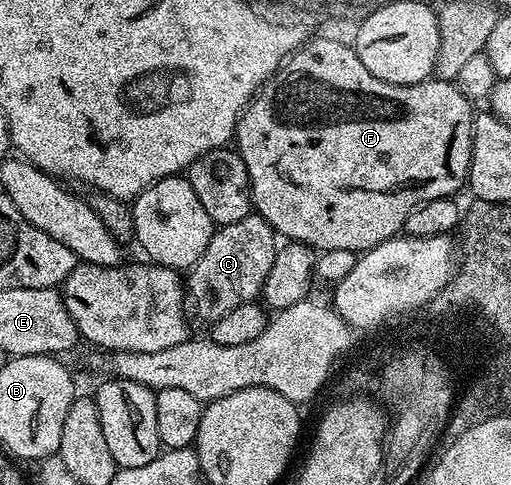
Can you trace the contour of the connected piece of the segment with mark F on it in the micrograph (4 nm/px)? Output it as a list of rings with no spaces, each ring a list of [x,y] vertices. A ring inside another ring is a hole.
[[[316,37],[302,45],[269,79],[239,118],[235,128],[234,145],[239,151],[245,168],[249,168],[251,204],[254,213],[262,216],[275,230],[276,235],[287,240],[302,242],[322,252],[329,249],[349,249],[354,252],[372,250],[377,244],[396,237],[403,230],[405,220],[421,202],[449,198],[468,185],[471,173],[471,132],[473,129],[473,102],[463,94],[454,81],[428,80],[412,86],[394,86],[377,80],[357,56],[354,45],[347,46],[338,37]]]

